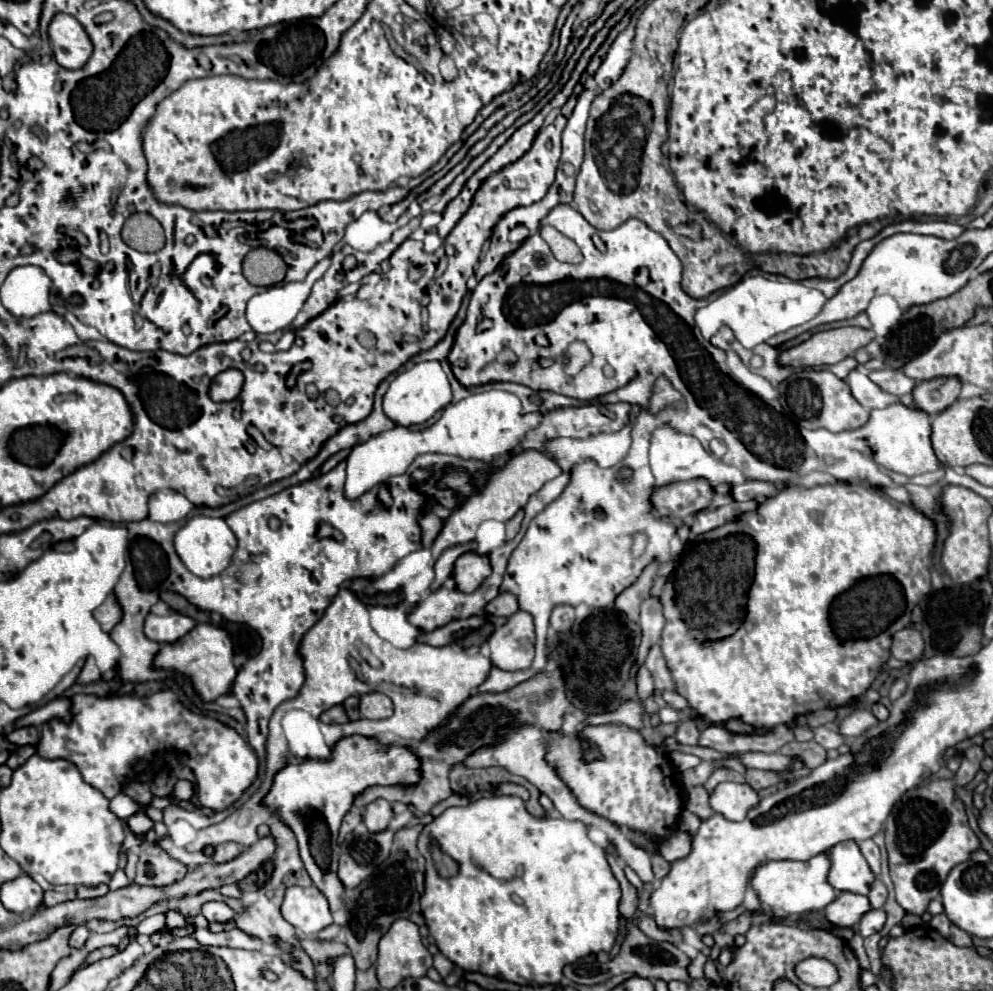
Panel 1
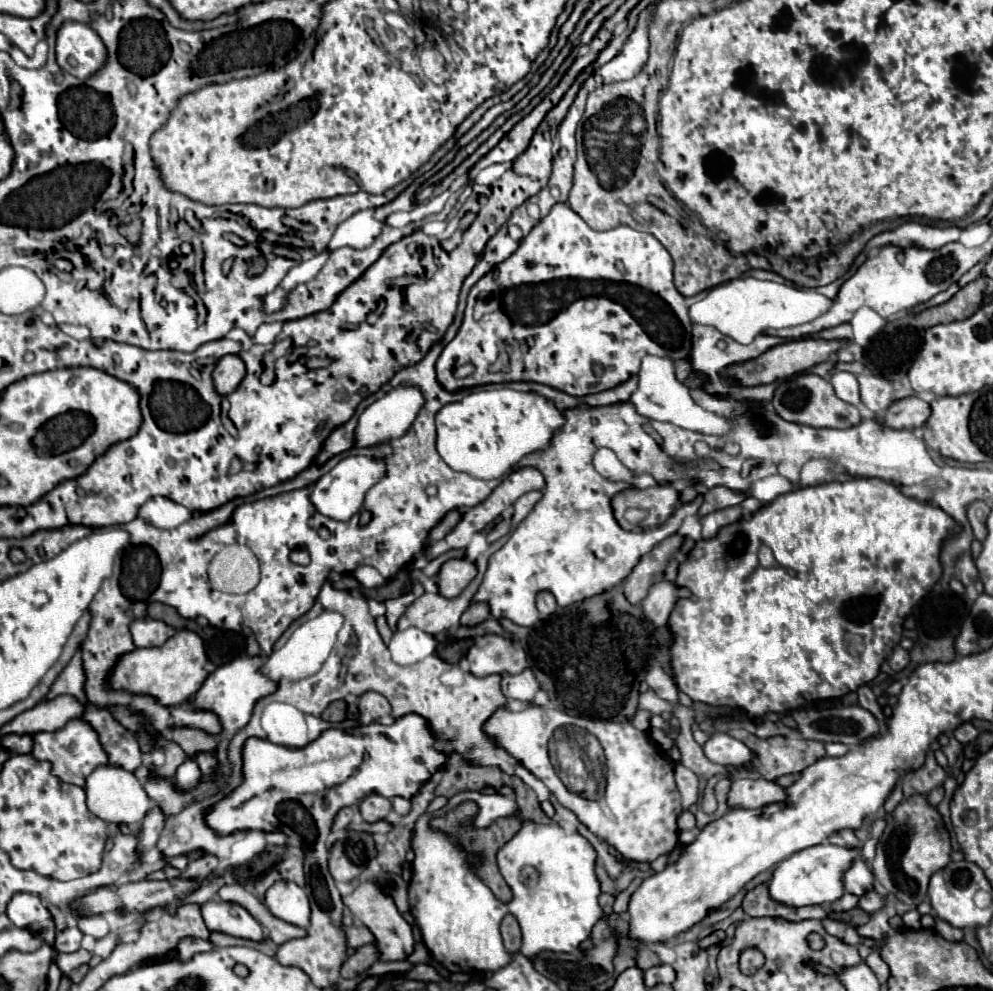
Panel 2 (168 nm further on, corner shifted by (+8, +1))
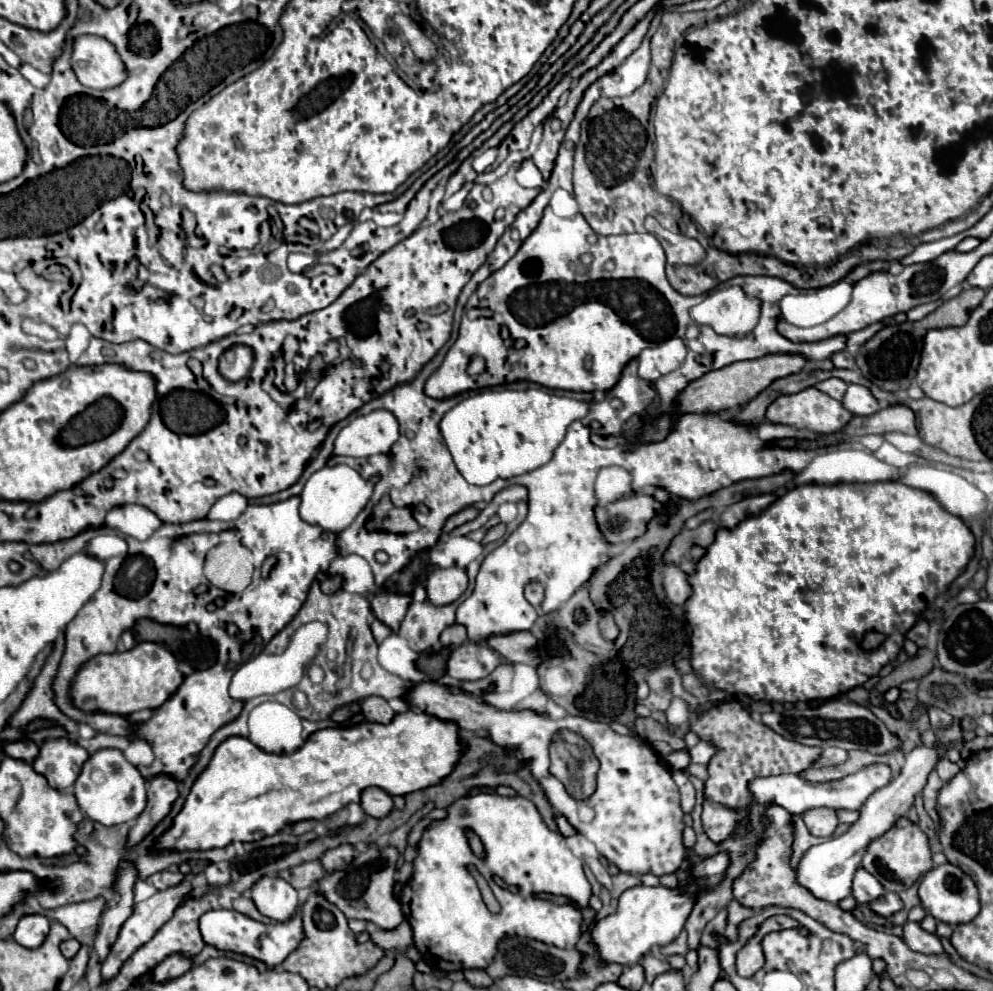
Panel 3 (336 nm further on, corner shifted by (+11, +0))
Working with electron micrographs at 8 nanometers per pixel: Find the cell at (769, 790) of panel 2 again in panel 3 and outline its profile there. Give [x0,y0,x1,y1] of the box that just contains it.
[749,764,891,814]

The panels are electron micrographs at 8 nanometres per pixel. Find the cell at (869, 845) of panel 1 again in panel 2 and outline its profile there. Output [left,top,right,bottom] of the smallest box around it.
[830,831,860,849]

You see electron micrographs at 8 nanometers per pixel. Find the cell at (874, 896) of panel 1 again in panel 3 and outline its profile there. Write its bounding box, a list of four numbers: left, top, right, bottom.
[871,892,903,918]

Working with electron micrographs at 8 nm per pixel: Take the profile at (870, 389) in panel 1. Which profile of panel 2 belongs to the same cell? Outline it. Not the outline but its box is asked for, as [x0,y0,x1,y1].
[830,371,860,405]

